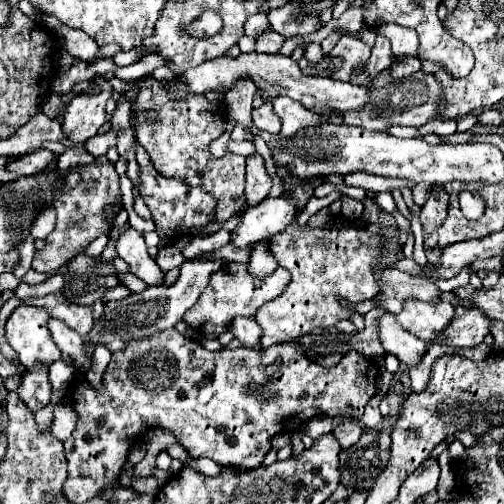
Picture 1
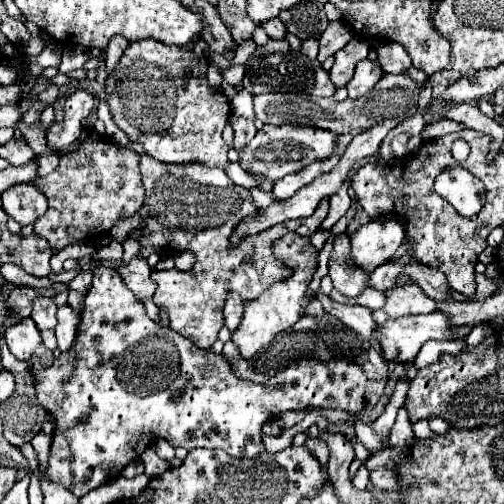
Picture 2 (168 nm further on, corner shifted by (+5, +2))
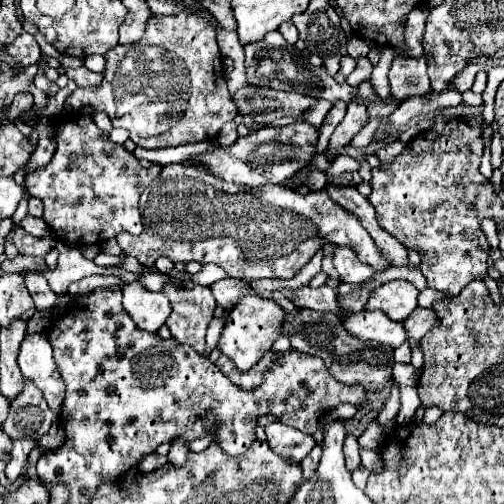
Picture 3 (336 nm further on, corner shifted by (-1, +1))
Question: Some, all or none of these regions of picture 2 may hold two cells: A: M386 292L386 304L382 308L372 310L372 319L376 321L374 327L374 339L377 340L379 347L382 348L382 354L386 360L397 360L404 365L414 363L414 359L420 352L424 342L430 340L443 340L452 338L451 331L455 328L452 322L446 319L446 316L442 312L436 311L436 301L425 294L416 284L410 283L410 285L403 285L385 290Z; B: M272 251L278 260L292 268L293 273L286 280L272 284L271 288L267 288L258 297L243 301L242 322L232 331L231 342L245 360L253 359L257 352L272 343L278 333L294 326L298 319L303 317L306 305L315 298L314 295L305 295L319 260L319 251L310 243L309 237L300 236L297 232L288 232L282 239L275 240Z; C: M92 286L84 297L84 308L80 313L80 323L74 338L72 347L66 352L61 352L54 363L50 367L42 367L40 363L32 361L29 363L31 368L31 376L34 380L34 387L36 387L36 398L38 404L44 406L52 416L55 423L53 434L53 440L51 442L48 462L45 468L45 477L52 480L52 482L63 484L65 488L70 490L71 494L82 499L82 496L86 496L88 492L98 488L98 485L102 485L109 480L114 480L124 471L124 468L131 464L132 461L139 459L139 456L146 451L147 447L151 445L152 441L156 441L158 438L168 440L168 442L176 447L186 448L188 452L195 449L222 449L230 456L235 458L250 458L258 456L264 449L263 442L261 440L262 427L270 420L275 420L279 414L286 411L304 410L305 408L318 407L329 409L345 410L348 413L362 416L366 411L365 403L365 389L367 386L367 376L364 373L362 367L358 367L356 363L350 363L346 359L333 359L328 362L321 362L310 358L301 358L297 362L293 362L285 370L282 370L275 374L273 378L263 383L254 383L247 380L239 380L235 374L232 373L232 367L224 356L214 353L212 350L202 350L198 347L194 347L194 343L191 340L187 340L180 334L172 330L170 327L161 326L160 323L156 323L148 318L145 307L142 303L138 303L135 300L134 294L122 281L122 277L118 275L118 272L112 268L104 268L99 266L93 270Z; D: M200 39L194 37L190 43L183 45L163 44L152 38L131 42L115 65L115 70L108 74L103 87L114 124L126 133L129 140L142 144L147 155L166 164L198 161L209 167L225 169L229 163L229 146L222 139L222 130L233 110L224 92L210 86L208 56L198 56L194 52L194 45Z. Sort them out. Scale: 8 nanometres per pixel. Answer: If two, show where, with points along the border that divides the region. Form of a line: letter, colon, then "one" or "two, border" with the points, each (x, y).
A: two, border (435, 311), (390, 317), (381, 324), (376, 325)
B: one
C: one
D: one

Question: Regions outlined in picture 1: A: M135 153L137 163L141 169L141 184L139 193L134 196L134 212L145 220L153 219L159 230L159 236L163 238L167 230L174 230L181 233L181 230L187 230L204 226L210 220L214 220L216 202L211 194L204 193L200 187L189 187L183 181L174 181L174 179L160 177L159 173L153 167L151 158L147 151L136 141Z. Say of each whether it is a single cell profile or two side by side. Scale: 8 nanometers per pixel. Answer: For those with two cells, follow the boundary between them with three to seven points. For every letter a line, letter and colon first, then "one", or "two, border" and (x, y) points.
A: two, border (138, 194), (146, 204), (152, 218)

